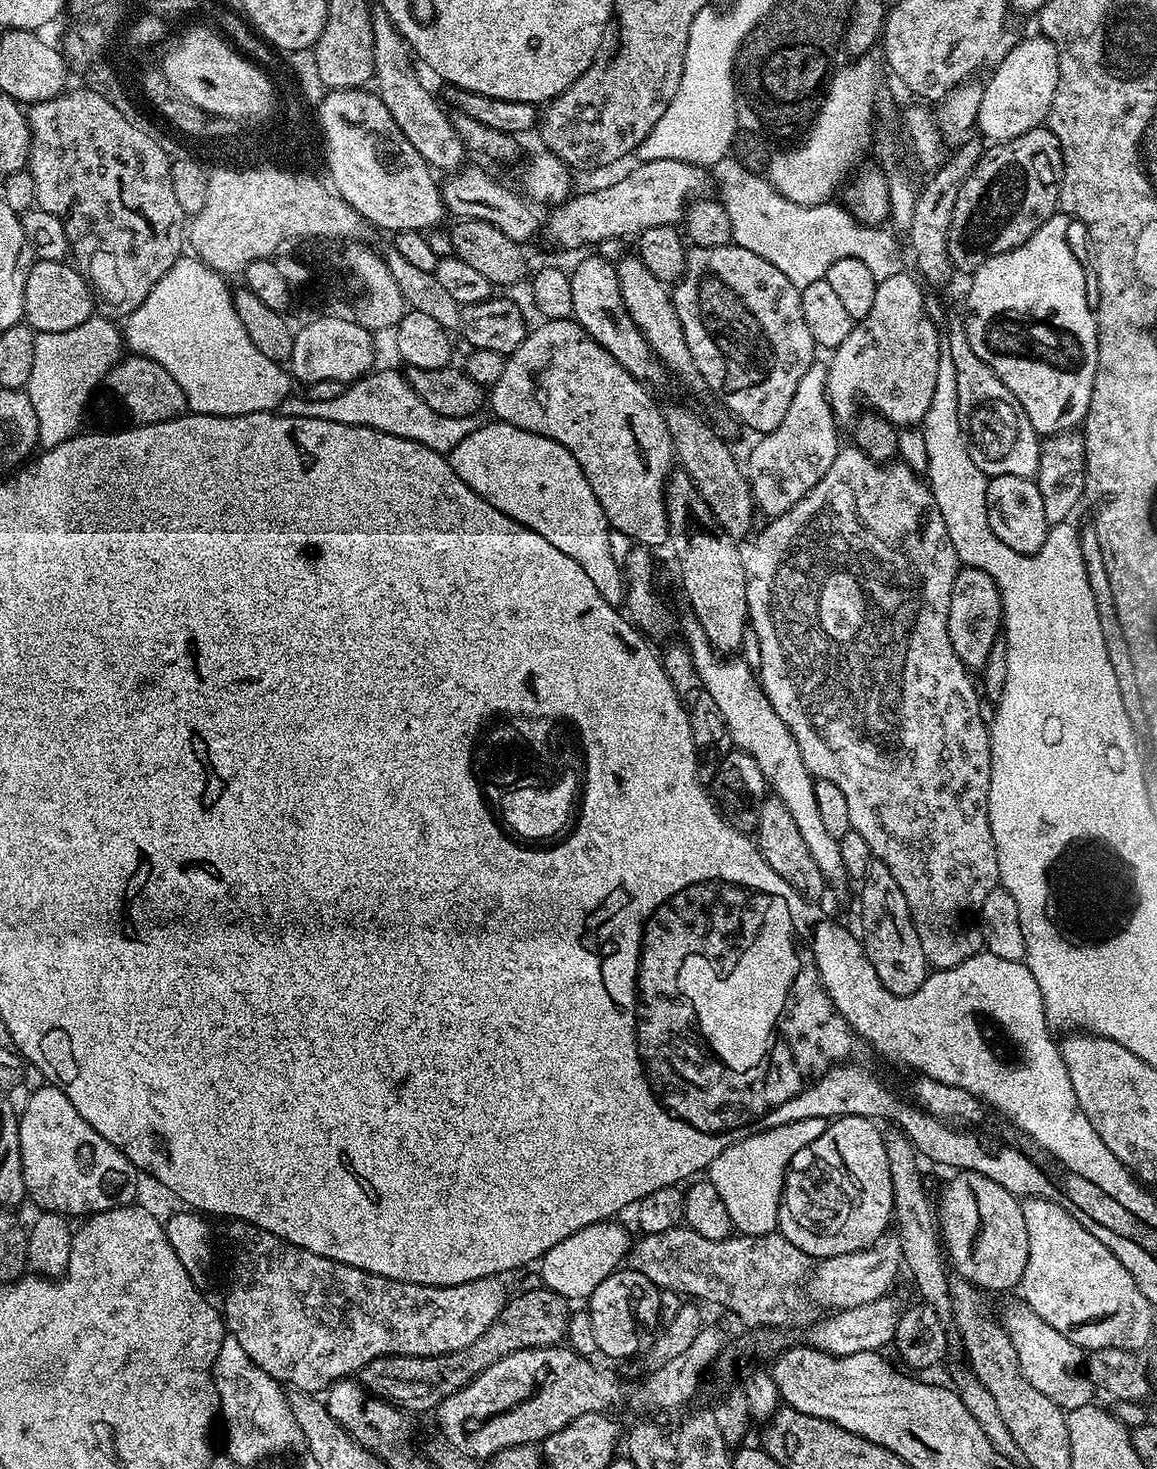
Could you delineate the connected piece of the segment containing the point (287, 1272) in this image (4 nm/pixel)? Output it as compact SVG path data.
M232 1220L229 1228L224 1232L224 1240L228 1243L228 1264L232 1267L232 1285L224 1296L222 1303L222 1315L227 1331L238 1338L242 1350L250 1354L250 1362L254 1366L262 1366L270 1378L274 1378L282 1386L297 1392L311 1392L313 1394L323 1393L325 1390L337 1384L345 1378L352 1378L365 1368L374 1358L383 1356L441 1356L451 1352L461 1352L470 1342L478 1342L486 1330L490 1330L490 1322L498 1318L498 1314L504 1309L506 1295L504 1296L503 1279L487 1276L474 1282L466 1282L458 1286L430 1286L429 1284L415 1284L414 1282L402 1282L394 1278L379 1276L366 1270L358 1270L354 1266L346 1266L342 1262L334 1262L330 1258L322 1258L322 1254L314 1254L305 1248L294 1246L258 1226L248 1224L245 1220Z

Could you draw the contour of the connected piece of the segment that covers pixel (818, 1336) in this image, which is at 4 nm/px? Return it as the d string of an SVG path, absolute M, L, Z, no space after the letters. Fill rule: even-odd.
M889 1294L874 1302L866 1302L862 1306L841 1308L833 1311L825 1320L813 1319L803 1329L803 1343L809 1348L817 1348L831 1356L845 1356L859 1352L880 1352L891 1345L898 1327L902 1304L895 1300L895 1295Z

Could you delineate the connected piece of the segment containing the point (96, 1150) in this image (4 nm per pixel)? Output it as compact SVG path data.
M45 1086L27 1097L24 1112L19 1113L20 1153L22 1154L22 1174L24 1175L24 1191L27 1199L37 1204L37 1209L45 1212L59 1212L69 1218L89 1217L96 1212L105 1212L121 1208L133 1203L136 1199L135 1178L136 1167L127 1160L78 1110L74 1110L74 1102L62 1094L60 1088Z

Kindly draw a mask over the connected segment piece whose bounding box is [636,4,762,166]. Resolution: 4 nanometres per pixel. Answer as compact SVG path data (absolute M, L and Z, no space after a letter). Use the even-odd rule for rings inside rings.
M736 4L725 12L719 12L715 6L698 10L690 26L690 38L684 55L684 73L682 82L678 82L678 94L674 94L670 106L666 106L666 114L654 122L654 130L650 130L650 134L646 134L644 141L636 148L645 156L646 162L677 160L697 166L713 166L729 155L733 141L733 91L738 86L738 57L761 10L761 5L756 4Z

